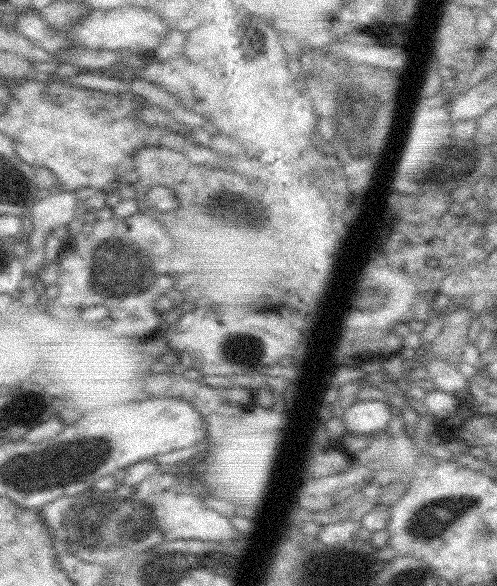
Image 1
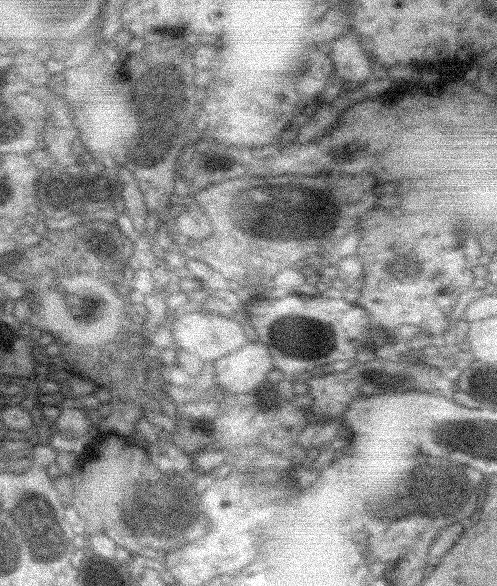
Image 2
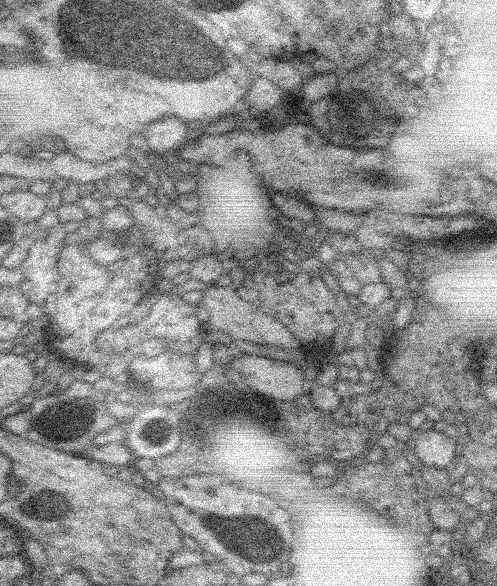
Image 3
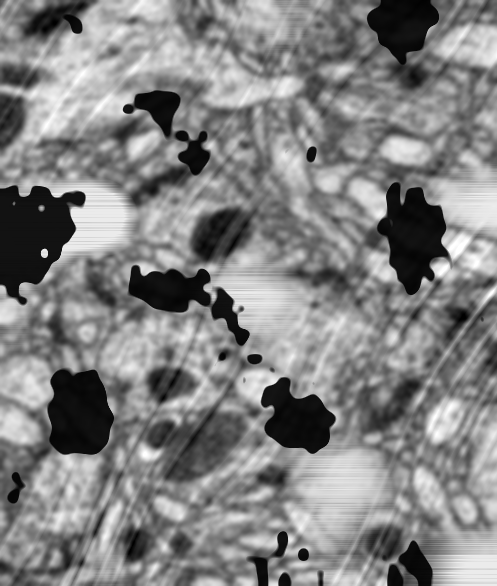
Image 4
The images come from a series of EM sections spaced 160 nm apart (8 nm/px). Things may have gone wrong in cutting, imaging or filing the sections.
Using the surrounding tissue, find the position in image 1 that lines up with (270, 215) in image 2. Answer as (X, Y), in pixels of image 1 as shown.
(244, 223)

